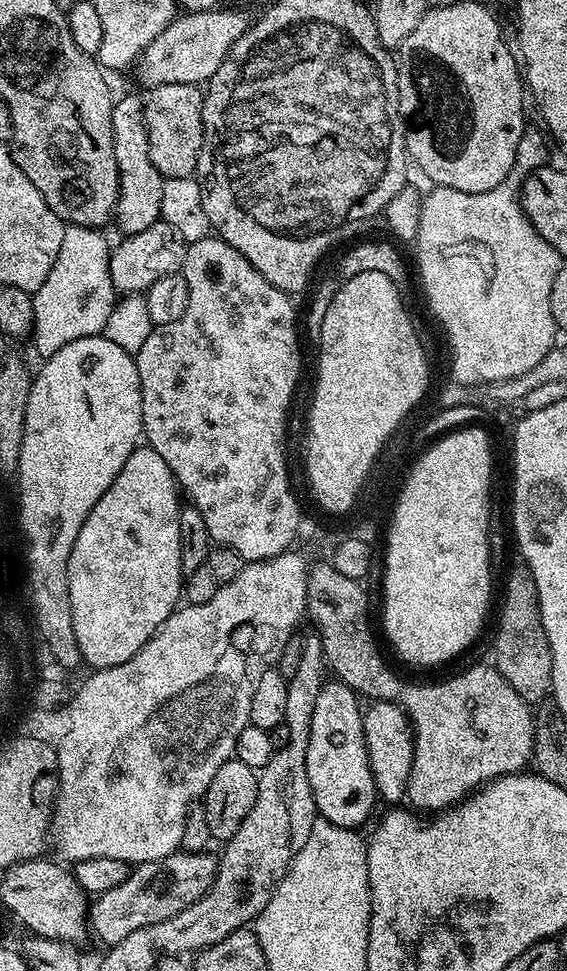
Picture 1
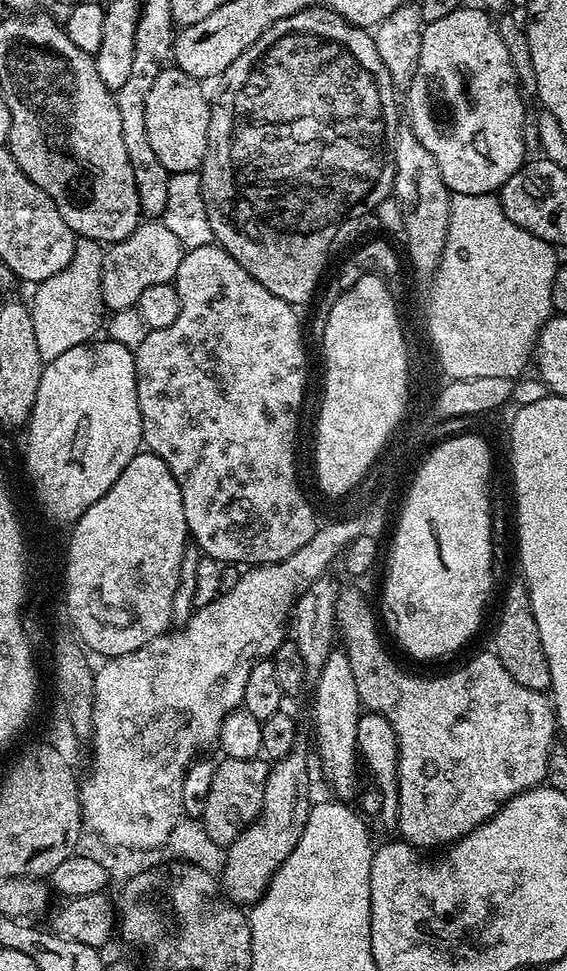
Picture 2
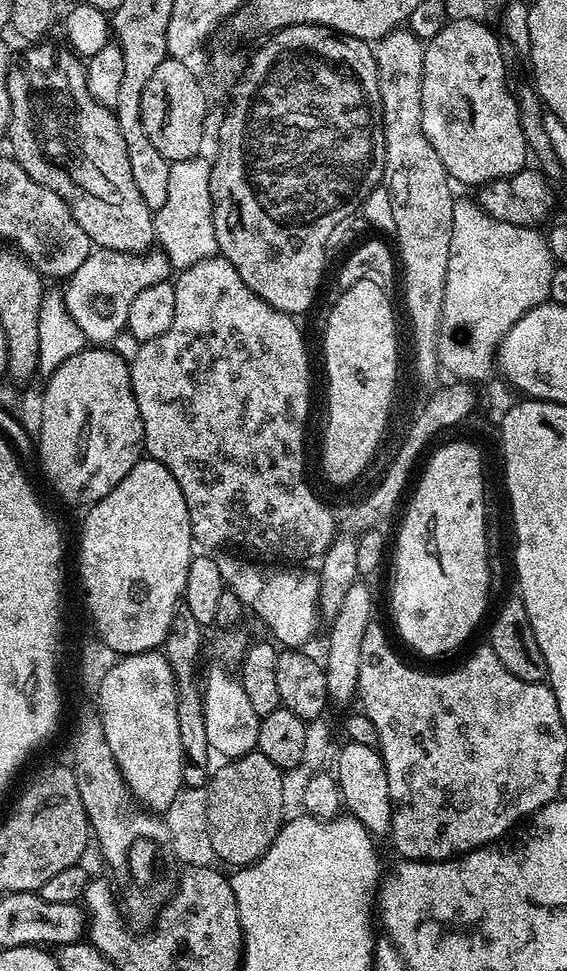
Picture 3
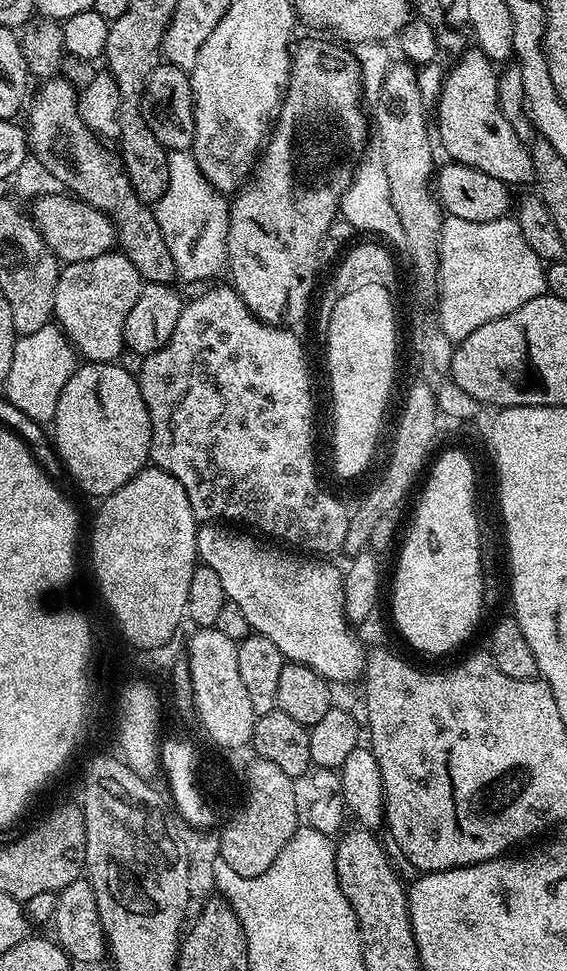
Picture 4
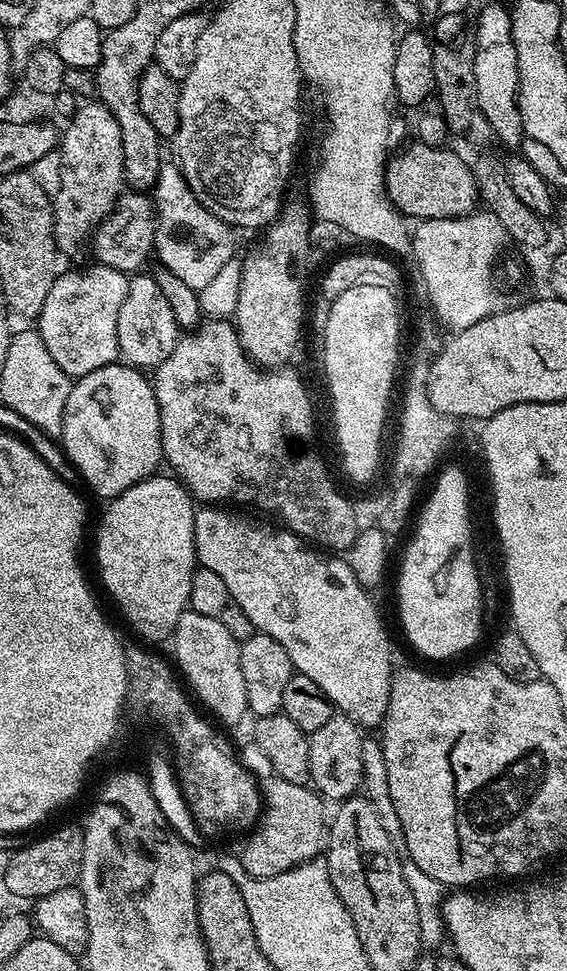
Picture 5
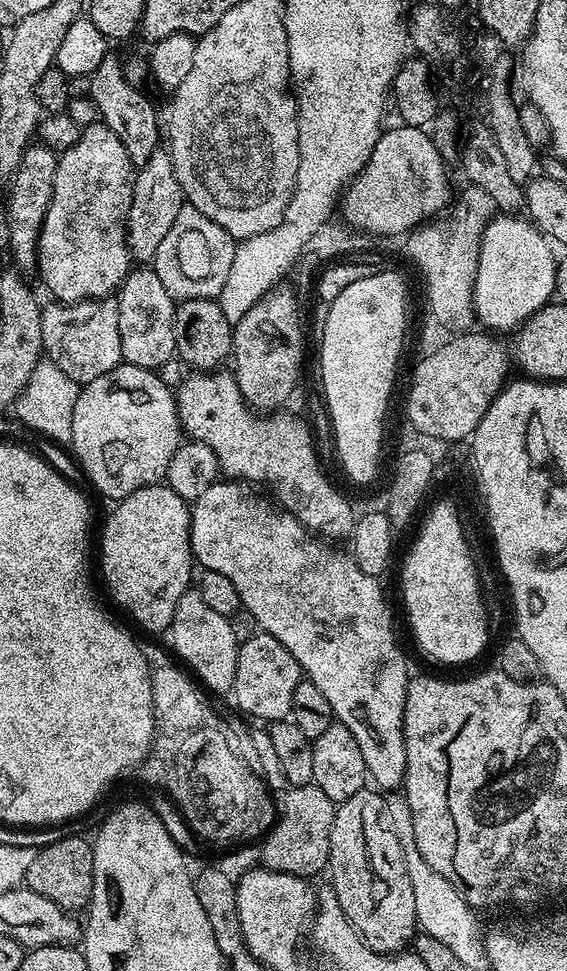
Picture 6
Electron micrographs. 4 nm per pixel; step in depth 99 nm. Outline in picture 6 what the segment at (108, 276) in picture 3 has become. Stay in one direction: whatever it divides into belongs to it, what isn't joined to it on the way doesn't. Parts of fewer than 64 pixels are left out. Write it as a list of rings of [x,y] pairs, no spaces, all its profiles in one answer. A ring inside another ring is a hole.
[[[112,298],[80,300],[77,304],[45,303],[40,310],[43,355],[70,379],[83,386],[122,363],[122,338],[118,338],[118,310]]]

